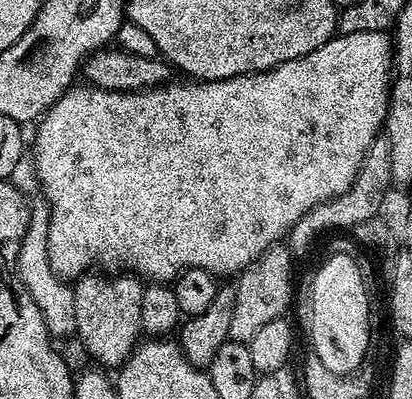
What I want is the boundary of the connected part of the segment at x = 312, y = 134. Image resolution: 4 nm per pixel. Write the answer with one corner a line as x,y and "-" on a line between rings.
380,30
379,32
338,33
336,36
329,38
327,44
315,48
315,52
311,52
307,56
299,56
295,60
287,60
283,64
279,64
273,70
263,70
255,74
240,74
234,78
224,78
223,80
215,80
214,82
203,82
200,80
181,80
185,82
176,82
176,80
170,80
163,86
153,86
149,90
128,90
127,92
104,90
92,84
74,85
72,88
66,90
65,94
54,106
50,106
49,109
41,115
35,126
35,129
37,129
37,143
35,143
34,146
32,143
31,146
31,157
37,169
39,190
45,193
45,198
47,200
45,202
47,203
50,214
50,230
48,232
47,242
49,244
51,268
62,280
76,280
92,267
89,266
92,262
98,262
98,264
101,265
98,267
104,268
109,272
132,272
134,275
140,276
142,279
148,280
149,282
164,282
166,284
172,283
184,270
205,270
208,274
214,276
222,276
221,274
236,276
240,274
241,271
247,269
252,262
258,262
258,260
269,251
270,246
280,243
282,239
288,235
291,227
293,227
304,214
311,212
311,208
315,208
319,204
323,204
327,200
331,200
335,196
347,192
347,188
351,188
351,184
356,180
359,168
363,164
363,156
367,152
367,148
371,148
371,144
382,133
385,117
389,111
389,87
391,85
392,72
393,39
386,31

